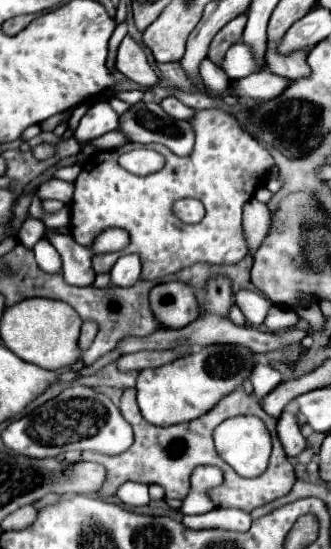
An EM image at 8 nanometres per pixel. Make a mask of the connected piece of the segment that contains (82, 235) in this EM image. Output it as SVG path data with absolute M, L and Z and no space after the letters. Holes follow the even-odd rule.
M201 110L195 112L195 116L190 120L195 132L195 150L187 158L179 158L173 154L167 146L161 144L125 144L117 150L99 150L95 152L81 168L77 180L75 180L75 196L71 202L71 236L81 244L81 246L91 246L97 238L107 228L123 228L129 232L129 244L125 250L119 252L107 252L101 256L93 256L93 270L97 274L109 272L117 258L125 254L139 254L143 262L143 280L157 280L169 274L175 274L187 266L193 266L197 262L207 262L207 264L235 264L241 258L247 256L247 244L243 238L241 230L241 214L243 206L253 198L255 190L265 184L271 168L275 166L273 156L249 134L245 134L233 116L229 116L223 110ZM135 148L153 148L161 152L167 160L165 168L161 172L149 174L149 176L135 176L127 172L125 168L119 166L117 158L123 152L135 150ZM181 198L197 198L205 206L205 218L199 224L185 224L173 214L173 202Z

